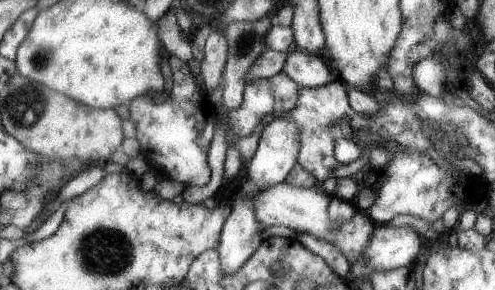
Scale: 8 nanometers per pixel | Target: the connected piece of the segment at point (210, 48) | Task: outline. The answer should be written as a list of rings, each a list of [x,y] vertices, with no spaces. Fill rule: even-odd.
[[[212,30],[204,46],[204,58],[201,60],[202,80],[209,93],[224,82],[223,72],[229,60],[229,42],[224,34]]]

